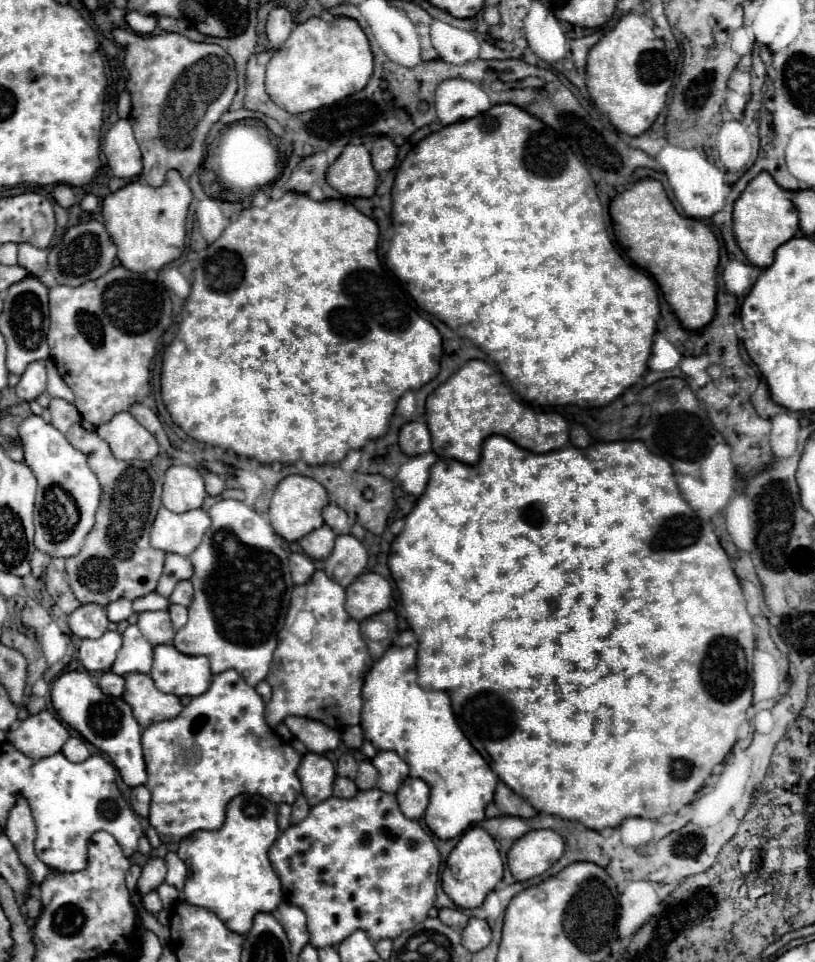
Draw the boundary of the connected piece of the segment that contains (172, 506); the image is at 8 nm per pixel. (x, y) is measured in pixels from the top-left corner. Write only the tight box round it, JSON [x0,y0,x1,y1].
[162,464,206,512]

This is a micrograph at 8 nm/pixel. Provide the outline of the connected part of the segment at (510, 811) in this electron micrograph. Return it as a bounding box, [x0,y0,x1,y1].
[494,782,536,818]

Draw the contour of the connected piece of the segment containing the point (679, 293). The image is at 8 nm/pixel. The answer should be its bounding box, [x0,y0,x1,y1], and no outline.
[610,178,720,330]

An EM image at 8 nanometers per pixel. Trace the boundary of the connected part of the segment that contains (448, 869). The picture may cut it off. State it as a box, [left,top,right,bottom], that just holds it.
[442,826,502,908]

